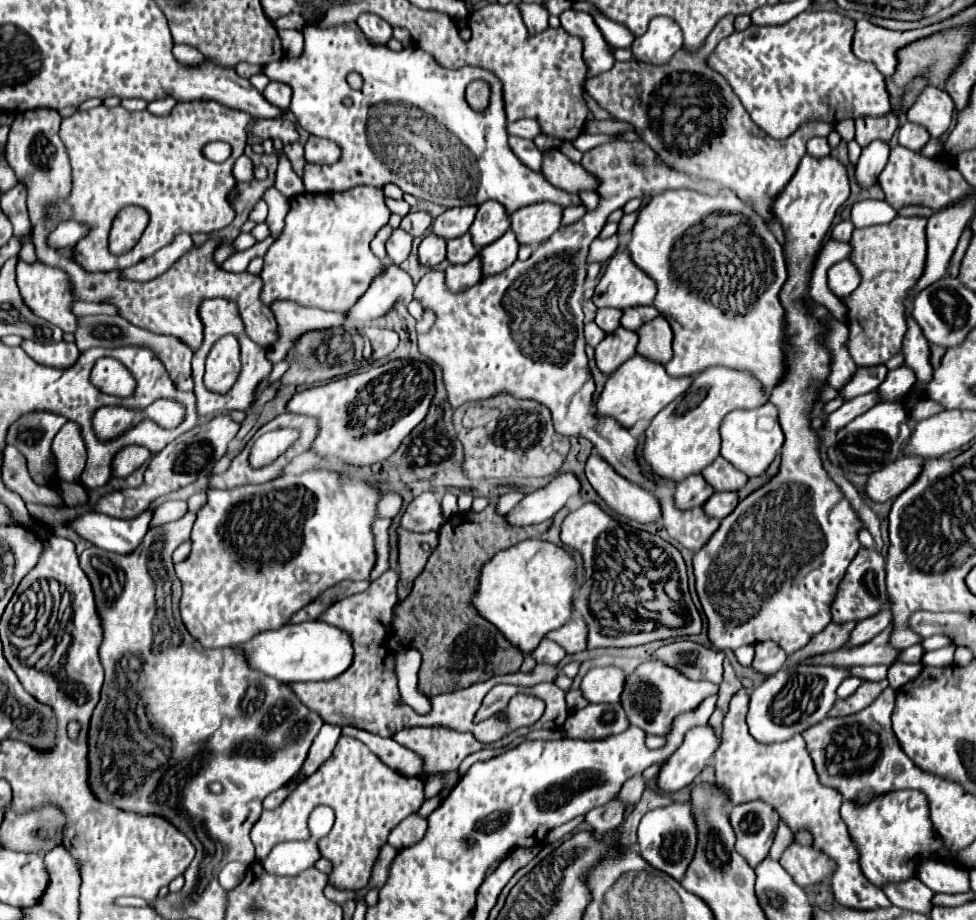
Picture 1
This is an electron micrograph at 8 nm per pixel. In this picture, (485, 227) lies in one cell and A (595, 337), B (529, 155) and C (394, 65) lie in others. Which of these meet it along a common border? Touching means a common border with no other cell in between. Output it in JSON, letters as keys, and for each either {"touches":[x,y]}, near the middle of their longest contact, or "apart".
{"A":"apart","B":"apart","C":{"touches":[498,202]}}

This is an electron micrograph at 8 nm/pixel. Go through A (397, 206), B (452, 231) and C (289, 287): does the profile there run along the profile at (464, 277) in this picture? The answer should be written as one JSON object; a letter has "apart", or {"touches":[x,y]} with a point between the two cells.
{"A":"apart","B":"apart","C":"apart"}

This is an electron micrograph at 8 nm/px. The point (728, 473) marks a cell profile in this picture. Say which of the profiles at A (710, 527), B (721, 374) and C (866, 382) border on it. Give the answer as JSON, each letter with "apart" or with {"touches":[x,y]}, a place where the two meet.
{"A":"apart","B":{"touches":[709,463]},"C":"apart"}

